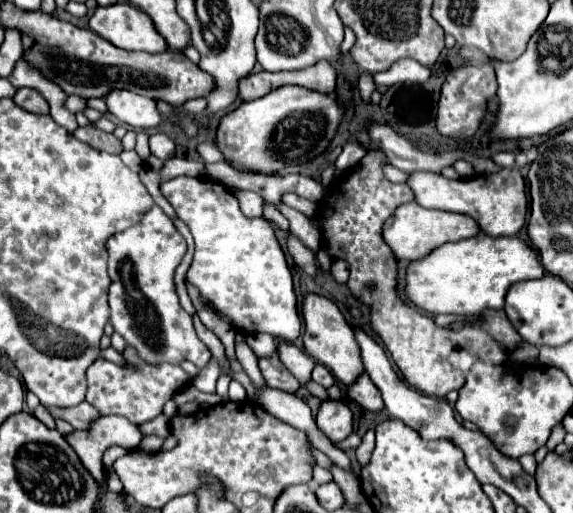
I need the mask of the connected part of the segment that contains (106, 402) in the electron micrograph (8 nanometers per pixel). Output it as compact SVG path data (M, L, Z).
M126 345L122 357L126 359L126 367L110 363L102 357L98 357L90 367L88 367L88 395L86 401L94 407L98 407L98 411L102 415L122 415L126 419L130 419L136 425L142 425L146 421L152 421L154 417L158 417L164 409L164 403L172 399L174 393L178 393L182 387L186 387L192 377L188 373L182 371L182 367L174 367L174 365L150 365L146 361L142 361L138 357L138 353L134 351L134 347Z

